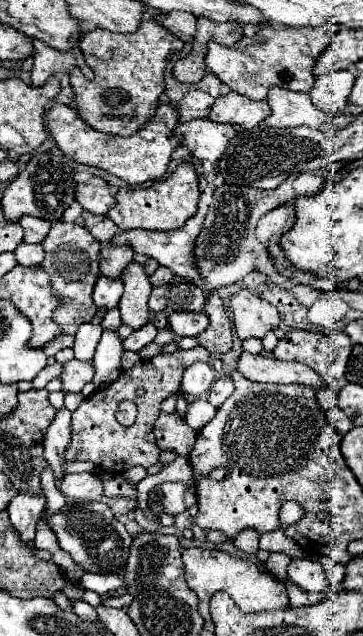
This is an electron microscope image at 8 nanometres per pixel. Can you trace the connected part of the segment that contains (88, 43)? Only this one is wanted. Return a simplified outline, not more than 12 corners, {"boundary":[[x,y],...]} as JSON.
{"boundary":[[157,21],[87,31],[91,81],[71,71],[79,115],[128,137],[155,115],[167,55]]}

